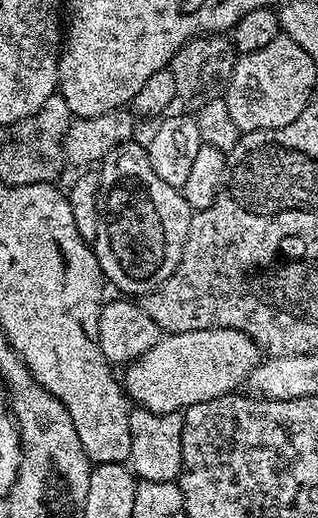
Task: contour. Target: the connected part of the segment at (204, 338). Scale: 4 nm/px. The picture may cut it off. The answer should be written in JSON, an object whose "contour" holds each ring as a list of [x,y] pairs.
{"contour":[[[215,327],[177,335],[168,333],[150,353],[123,368],[122,387],[129,400],[139,401],[159,415],[175,416],[190,405],[233,394],[261,362],[261,348],[245,331]]]}

